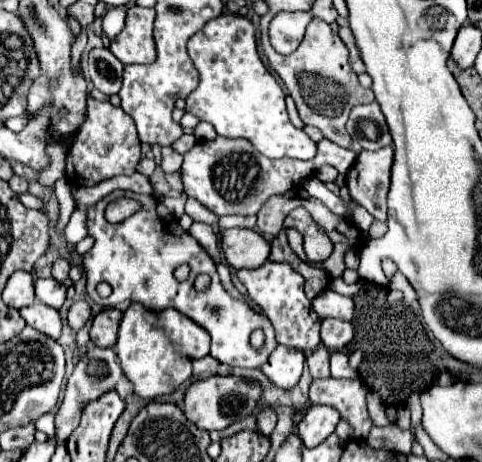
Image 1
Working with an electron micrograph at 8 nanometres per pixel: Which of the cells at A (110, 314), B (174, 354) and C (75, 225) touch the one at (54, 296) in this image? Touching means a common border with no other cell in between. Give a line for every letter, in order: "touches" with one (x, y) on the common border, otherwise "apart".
A: apart
B: apart
C: apart

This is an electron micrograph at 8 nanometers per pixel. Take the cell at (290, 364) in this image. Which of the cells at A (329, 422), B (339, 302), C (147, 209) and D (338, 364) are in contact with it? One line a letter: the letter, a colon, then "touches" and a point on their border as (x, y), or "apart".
A: apart
B: apart
C: touches (268, 357)
D: apart

